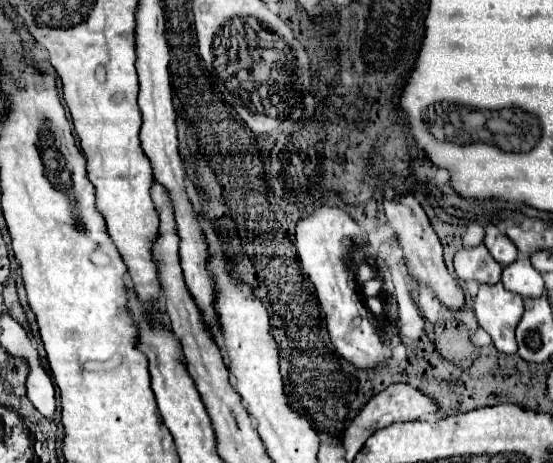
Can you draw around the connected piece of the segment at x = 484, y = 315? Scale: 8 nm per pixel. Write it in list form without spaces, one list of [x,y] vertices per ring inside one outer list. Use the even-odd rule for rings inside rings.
[[[503,283],[479,285],[479,293],[473,301],[473,311],[479,325],[491,335],[495,347],[501,353],[515,353],[515,327],[523,315],[523,297],[511,293]]]

